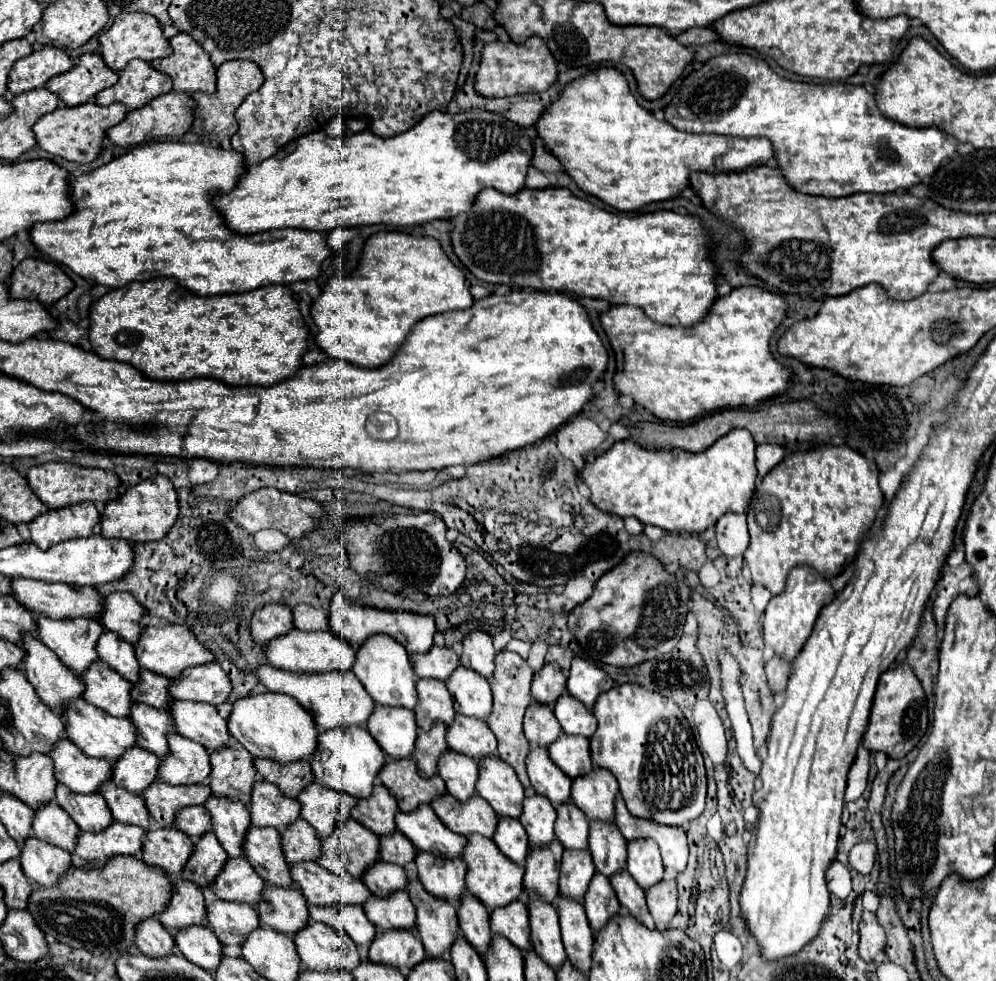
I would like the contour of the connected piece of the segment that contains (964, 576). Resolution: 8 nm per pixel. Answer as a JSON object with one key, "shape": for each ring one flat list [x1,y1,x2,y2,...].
{"shape":[[963,562,957,568,943,568,943,580,937,582,935,588,935,602,933,602,933,616,937,622,937,648,943,640,943,628,945,628,945,618,947,610,953,600,957,600,961,594,967,596,977,596,977,584,973,582,971,568]]}

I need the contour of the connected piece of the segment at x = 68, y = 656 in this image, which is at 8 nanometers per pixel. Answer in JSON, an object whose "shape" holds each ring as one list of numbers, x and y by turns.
{"shape":[[37,616,37,626,39,640,49,646,77,676,83,676,83,672,99,660,97,642,105,628,95,624,95,620,51,620,47,616]]}

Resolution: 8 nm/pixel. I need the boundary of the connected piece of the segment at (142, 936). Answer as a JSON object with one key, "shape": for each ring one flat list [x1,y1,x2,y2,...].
{"shape":[[147,918,137,926,137,948,151,958,163,958,175,952,173,936,159,924,157,918]]}

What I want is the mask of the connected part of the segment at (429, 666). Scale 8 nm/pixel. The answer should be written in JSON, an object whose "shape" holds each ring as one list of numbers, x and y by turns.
{"shape":[[433,646,427,654,415,654,411,656,411,660,413,660,413,670,419,678,447,680,451,672,455,672,455,668,459,666,459,656,447,646,443,648]]}

